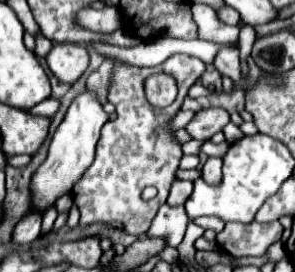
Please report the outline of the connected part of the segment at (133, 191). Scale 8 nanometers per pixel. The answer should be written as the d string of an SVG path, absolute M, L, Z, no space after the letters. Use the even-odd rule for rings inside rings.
M173 54L163 64L153 68L139 68L119 60L113 60L115 66L111 70L109 94L107 100L115 106L117 118L109 120L101 128L101 138L97 144L95 162L89 166L87 174L73 186L73 202L79 208L79 226L89 226L93 222L123 222L125 232L133 236L141 236L149 230L151 220L157 210L165 204L169 188L175 180L175 172L179 168L179 160L183 156L181 144L175 138L175 130L169 128L169 120L179 112L189 88L203 76L205 62L199 58L191 58L187 54ZM165 72L173 74L179 84L179 98L163 108L155 110L147 106L143 98L143 82L147 74ZM145 186L155 186L157 196L151 200L143 200L141 192Z

